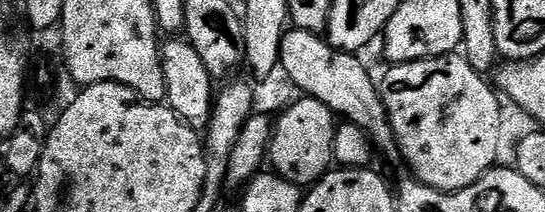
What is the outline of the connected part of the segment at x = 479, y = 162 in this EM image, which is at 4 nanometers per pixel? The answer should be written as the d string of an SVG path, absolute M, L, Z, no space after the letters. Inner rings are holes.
M452 55L448 57L435 57L427 61L405 62L402 65L393 65L386 68L385 78L380 78L379 92L381 103L385 107L385 112L389 118L389 125L393 129L393 134L397 140L397 148L400 156L405 156L405 161L409 164L409 169L414 178L424 183L427 187L437 189L441 193L454 193L460 189L471 187L471 183L478 181L482 175L488 173L490 169L498 164L497 148L501 145L501 105L497 102L498 94L494 86L485 82L486 78L482 74L476 73L471 68L464 56Z

